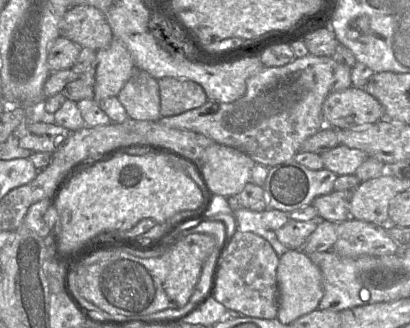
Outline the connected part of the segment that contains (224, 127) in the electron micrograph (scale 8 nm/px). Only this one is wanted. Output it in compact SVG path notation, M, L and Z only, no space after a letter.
M308 54L283 66L264 66L248 78L245 94L234 102L207 100L198 108L161 117L159 122L203 134L246 153L256 163L273 167L293 159L303 142L325 126L322 104L329 94L352 86L351 70L332 57Z

